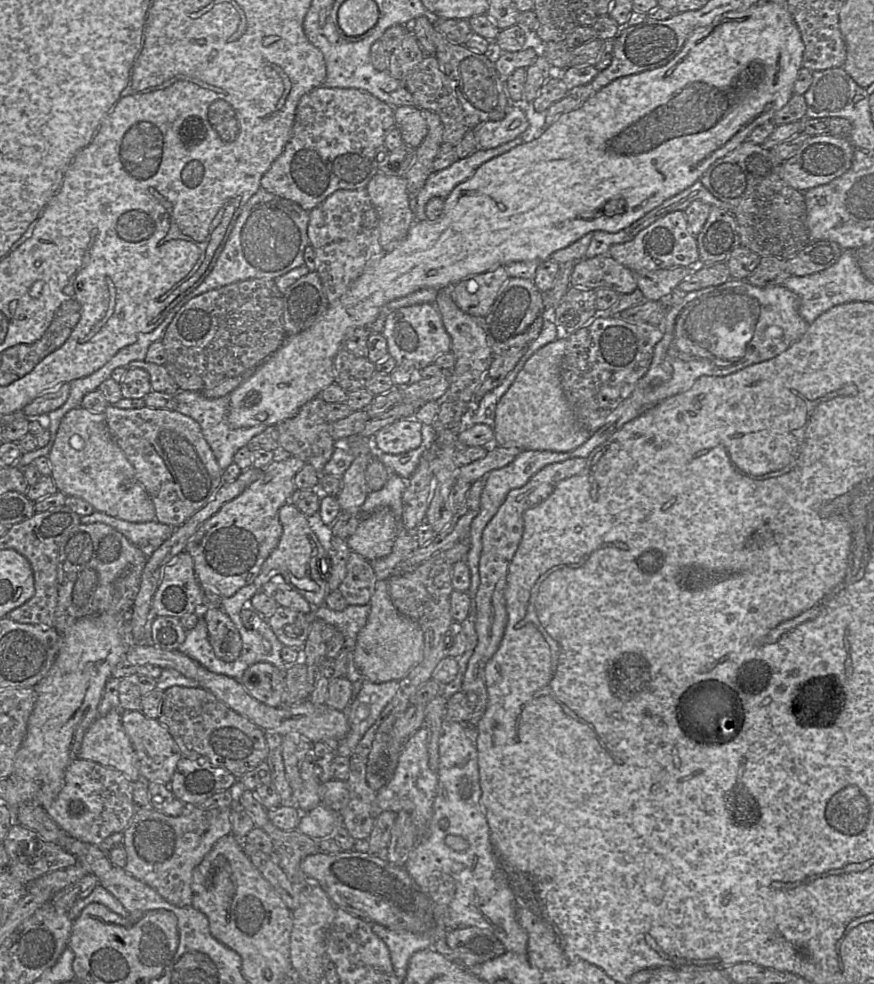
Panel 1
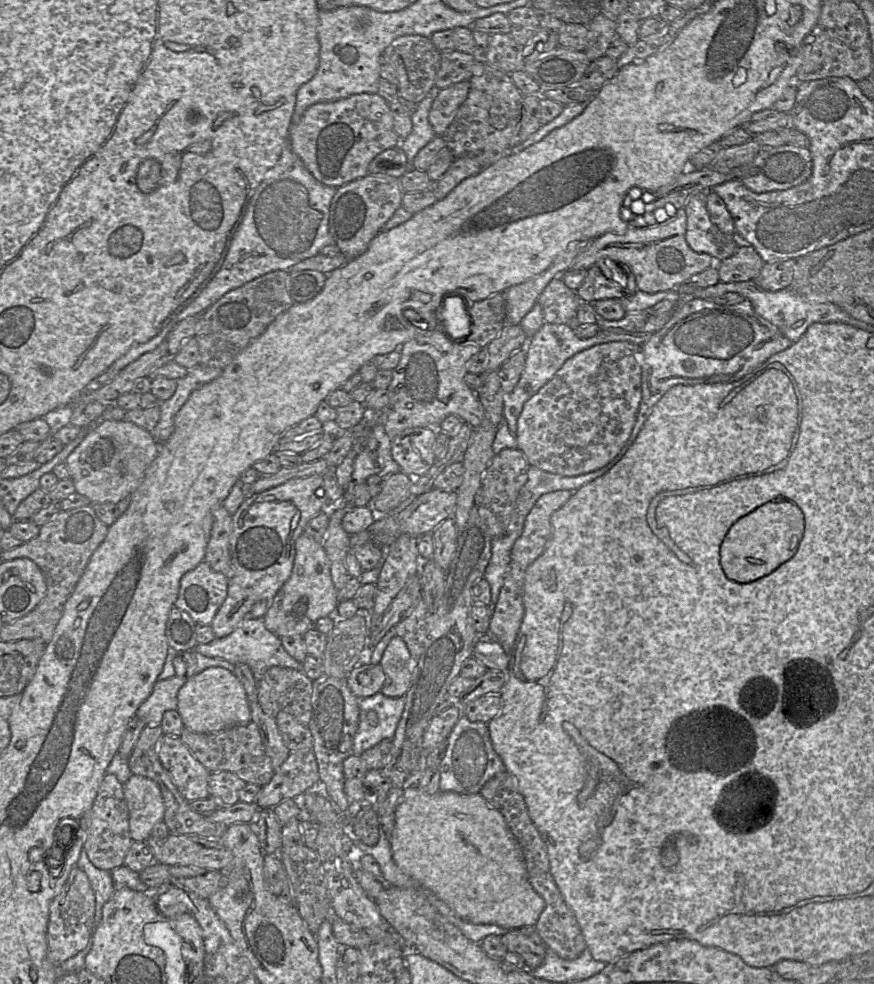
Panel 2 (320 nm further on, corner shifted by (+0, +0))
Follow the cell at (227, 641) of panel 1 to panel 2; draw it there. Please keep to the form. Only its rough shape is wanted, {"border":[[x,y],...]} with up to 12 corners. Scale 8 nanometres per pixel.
{"border":[[250,702],[266,754],[278,770],[290,754],[276,719]]}

